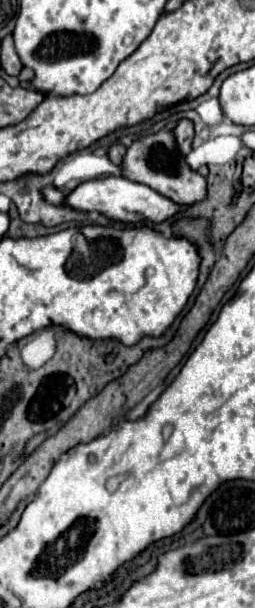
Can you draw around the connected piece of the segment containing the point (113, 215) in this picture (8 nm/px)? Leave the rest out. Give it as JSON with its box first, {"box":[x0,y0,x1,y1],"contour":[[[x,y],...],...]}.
{"box":[66,177,188,225],"contour":[[[100,177],[100,179],[90,179],[78,185],[66,199],[66,205],[78,209],[78,211],[98,211],[106,215],[110,221],[122,221],[122,223],[152,223],[158,225],[178,211],[188,209],[188,205],[178,205],[172,199],[156,193],[152,187],[130,181],[126,177]]]}

